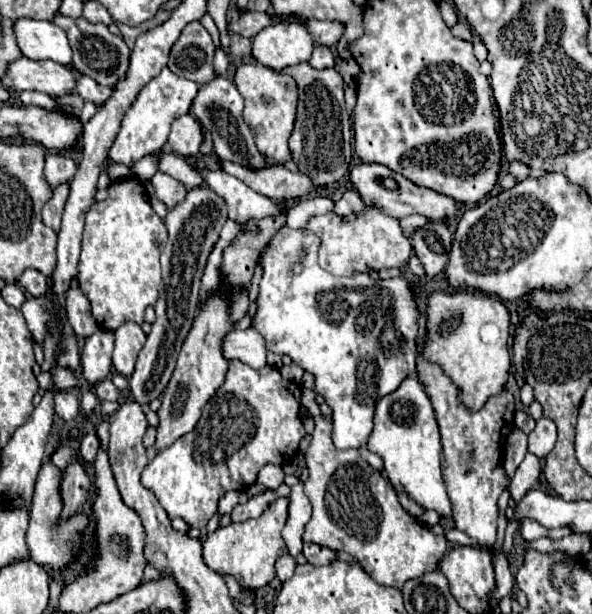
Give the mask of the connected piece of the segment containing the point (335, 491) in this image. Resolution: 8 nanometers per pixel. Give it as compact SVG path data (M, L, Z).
M312 390L302 392L302 406L308 408L310 416L314 418L314 434L312 442L306 450L306 466L308 466L308 480L304 482L304 492L312 502L312 518L306 524L304 542L314 542L332 550L344 550L350 556L358 560L358 564L364 568L364 572L382 586L402 588L408 580L420 578L426 572L434 572L438 568L440 558L444 556L448 542L442 536L434 536L426 524L422 524L418 518L410 516L398 502L396 492L388 486L388 482L382 478L382 474L372 468L366 460L360 458L360 452L356 448L352 450L338 450L332 442L332 420L322 416Z

